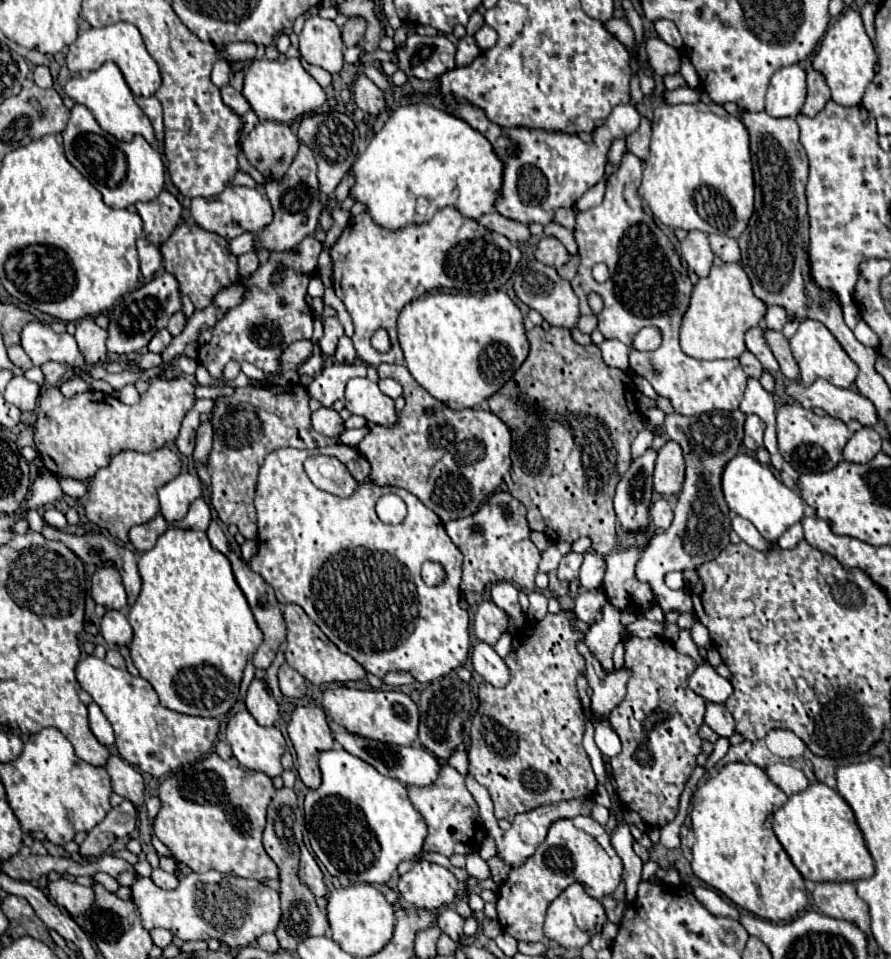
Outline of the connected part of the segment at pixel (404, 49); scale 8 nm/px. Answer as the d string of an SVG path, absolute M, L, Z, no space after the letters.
M409 34L407 42L397 50L397 62L407 76L415 76L419 80L437 80L443 72L453 68L455 52L457 46L443 34Z

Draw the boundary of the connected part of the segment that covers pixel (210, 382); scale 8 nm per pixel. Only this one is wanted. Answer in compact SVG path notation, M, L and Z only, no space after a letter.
M197 362L197 369L195 372L196 380L197 382L202 386L209 386L209 387L215 387L215 386L229 386L232 385L232 383L228 381L224 381L223 378L214 378L210 376L209 372L205 369L204 366L201 366L199 362Z

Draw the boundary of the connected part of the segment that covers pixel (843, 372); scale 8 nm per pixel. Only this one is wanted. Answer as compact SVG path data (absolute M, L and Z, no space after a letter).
M807 318L799 324L797 332L791 336L791 350L799 362L803 382L813 382L815 378L827 378L833 386L849 388L857 378L859 368L855 366L855 362L847 356L847 352L841 348L835 336L817 320Z

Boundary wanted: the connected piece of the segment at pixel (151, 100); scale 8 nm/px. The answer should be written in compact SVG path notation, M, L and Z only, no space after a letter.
M147 96L147 98L137 98L139 108L149 116L153 128L155 128L155 138L159 142L163 142L163 110L161 110L161 102L155 96Z

